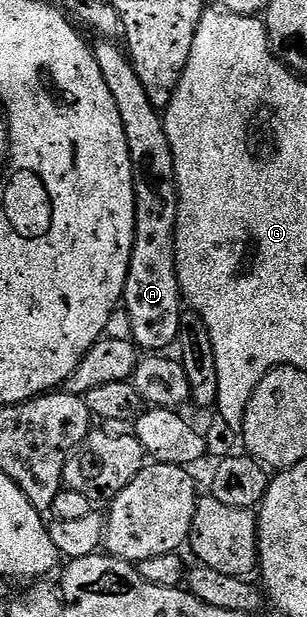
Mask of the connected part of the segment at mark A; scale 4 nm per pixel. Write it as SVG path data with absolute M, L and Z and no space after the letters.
M100 39L93 51L97 66L105 77L105 86L117 102L121 113L121 126L125 126L125 142L129 142L129 158L133 166L135 191L135 241L129 258L129 274L121 301L127 307L127 320L131 323L130 339L140 349L159 354L179 339L181 293L175 269L175 218L179 205L179 192L175 188L175 167L169 138L163 129L163 117L149 102L141 78L131 64L131 57L110 39Z

